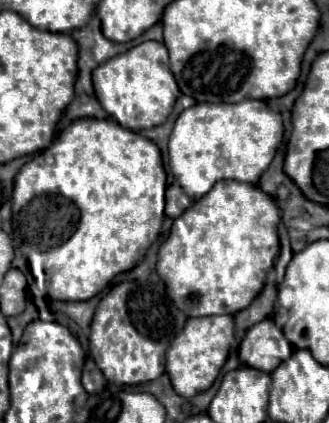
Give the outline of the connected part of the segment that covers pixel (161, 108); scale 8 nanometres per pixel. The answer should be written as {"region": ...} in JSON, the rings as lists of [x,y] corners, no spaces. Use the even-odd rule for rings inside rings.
{"region":[[[144,41],[130,51],[100,63],[92,71],[94,93],[100,105],[126,129],[142,131],[162,125],[172,113],[174,101],[180,95],[176,79],[168,69],[168,49],[158,41]]]}

